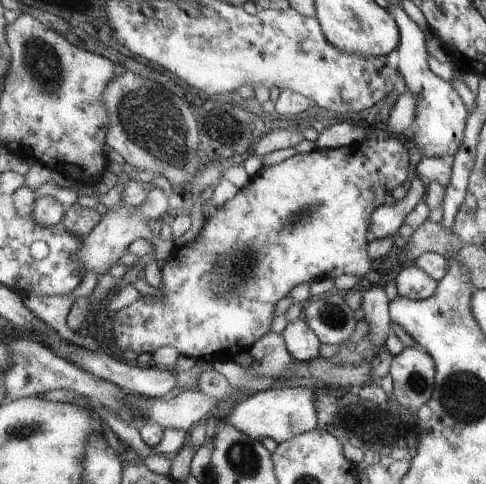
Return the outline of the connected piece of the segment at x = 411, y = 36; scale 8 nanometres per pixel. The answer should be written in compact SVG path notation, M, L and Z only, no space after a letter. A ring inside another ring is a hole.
M390 4L390 12L396 18L400 27L401 42L397 48L398 69L401 73L404 89L413 92L417 98L417 112L415 112L414 129L409 137L411 146L414 147L422 157L435 157L440 159L453 158L459 150L461 144L465 142L465 129L469 112L457 90L451 86L449 80L437 76L431 70L429 52L425 44L425 30L411 16L397 4ZM413 136L413 138L411 138Z

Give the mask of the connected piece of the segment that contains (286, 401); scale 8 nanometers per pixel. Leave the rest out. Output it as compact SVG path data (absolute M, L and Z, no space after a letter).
M285 387L265 390L235 405L224 414L224 417L225 422L236 426L253 440L272 438L277 443L282 443L287 439L295 438L297 434L319 429L319 416L317 416L315 402L317 402L316 389Z

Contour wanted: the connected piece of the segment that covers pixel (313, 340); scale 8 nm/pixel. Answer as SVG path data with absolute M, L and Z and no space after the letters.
M301 314L286 325L282 332L289 352L301 361L317 360L321 357L322 342L320 336L305 322Z

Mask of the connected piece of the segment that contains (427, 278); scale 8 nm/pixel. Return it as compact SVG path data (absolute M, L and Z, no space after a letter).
M415 263L405 267L395 278L395 283L398 296L416 301L432 297L439 287L439 281L425 270L421 270Z

